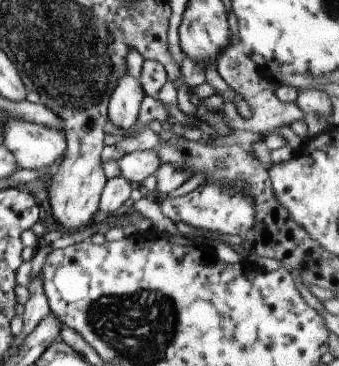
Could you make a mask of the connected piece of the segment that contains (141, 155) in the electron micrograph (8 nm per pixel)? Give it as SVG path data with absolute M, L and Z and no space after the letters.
M153 149L127 153L117 162L119 175L137 187L140 187L142 181L153 175L161 166L161 162Z

